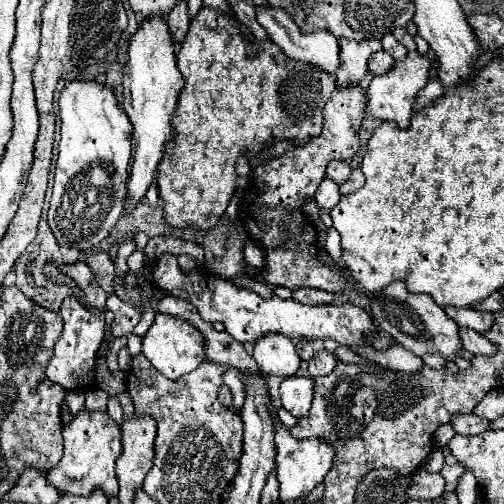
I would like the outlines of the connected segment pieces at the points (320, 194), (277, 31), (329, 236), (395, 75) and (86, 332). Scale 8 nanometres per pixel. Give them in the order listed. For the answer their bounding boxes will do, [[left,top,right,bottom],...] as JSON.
[[316,178,340,210],[256,6,338,74],[326,227,347,271],[366,52,434,128],[46,296,106,388]]

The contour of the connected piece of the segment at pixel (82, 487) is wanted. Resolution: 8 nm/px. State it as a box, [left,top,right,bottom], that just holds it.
[48,408,122,496]

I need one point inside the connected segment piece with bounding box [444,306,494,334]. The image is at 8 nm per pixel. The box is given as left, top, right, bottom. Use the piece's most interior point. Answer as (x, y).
(480, 321)

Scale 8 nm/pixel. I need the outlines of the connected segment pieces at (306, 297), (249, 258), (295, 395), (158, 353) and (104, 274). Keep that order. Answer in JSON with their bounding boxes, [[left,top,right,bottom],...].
[[292,288,334,306],[244,240,265,269],[280,376,314,418],[142,314,206,380],[86,250,116,294]]

